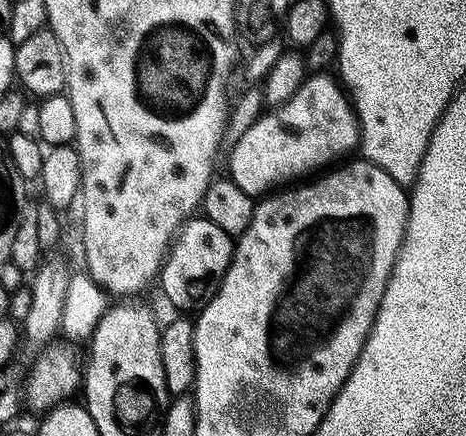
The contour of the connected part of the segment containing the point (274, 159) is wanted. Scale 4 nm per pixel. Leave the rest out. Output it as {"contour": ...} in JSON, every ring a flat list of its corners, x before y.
{"contour":[[328,72,306,76,291,99,262,112,243,137,231,145,227,173,237,187,259,197,311,170,320,170,319,149,340,149,343,155,349,155,358,148,361,127,353,103,340,80,329,76]]}

